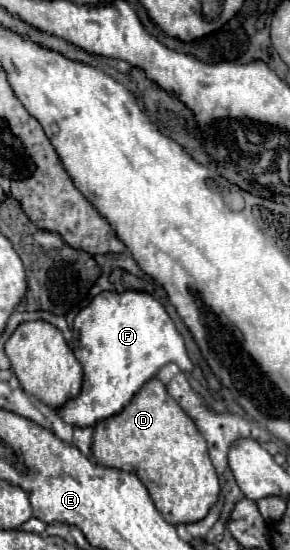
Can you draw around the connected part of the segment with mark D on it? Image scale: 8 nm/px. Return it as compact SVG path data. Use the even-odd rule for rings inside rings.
M158 378L148 380L134 394L130 404L122 412L96 422L92 456L96 458L98 464L102 464L106 468L118 468L118 470L136 474L142 480L142 484L148 488L156 508L174 526L202 520L208 514L208 510L218 502L220 482L218 482L218 474L210 462L206 440L202 438L202 434L198 434L198 428L194 426L194 422L190 422L190 418L186 418L186 412L178 406L178 402L174 398L170 398L170 394L166 392L166 386Z

